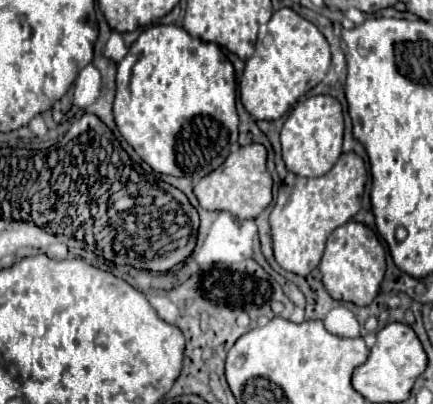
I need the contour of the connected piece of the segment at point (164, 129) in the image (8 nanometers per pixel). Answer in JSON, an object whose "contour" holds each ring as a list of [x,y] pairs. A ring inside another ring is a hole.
{"contour":[[[152,25],[140,33],[140,37],[130,45],[128,55],[118,63],[118,75],[116,75],[116,99],[114,99],[114,119],[118,125],[120,135],[134,147],[134,151],[158,173],[176,175],[176,177],[188,177],[192,183],[208,175],[210,171],[218,169],[226,155],[236,151],[238,145],[238,113],[236,113],[236,78],[234,67],[228,61],[228,57],[220,51],[216,43],[208,43],[202,39],[194,39],[188,35],[184,27],[178,25]]]}

